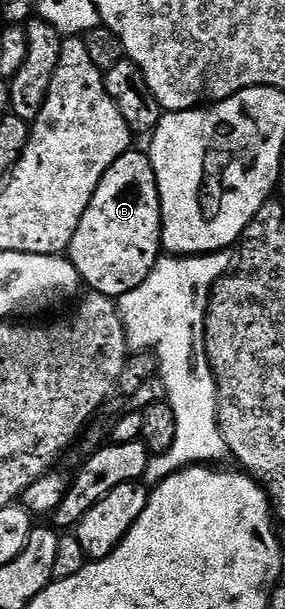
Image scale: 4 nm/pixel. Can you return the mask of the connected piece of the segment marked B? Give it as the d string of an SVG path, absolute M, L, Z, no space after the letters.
M144 151L124 152L103 174L68 246L67 259L92 291L119 298L149 277L162 252L161 195L153 163Z

